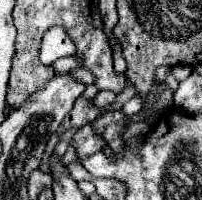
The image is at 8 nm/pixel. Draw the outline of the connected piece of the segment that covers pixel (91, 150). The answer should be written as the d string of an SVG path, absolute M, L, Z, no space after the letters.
M93 122L85 124L83 128L79 128L77 134L73 136L73 142L77 146L79 158L89 156L89 154L95 154L95 152L99 152L99 150L103 150L107 146L107 142L103 140L103 136L99 132L95 132Z

